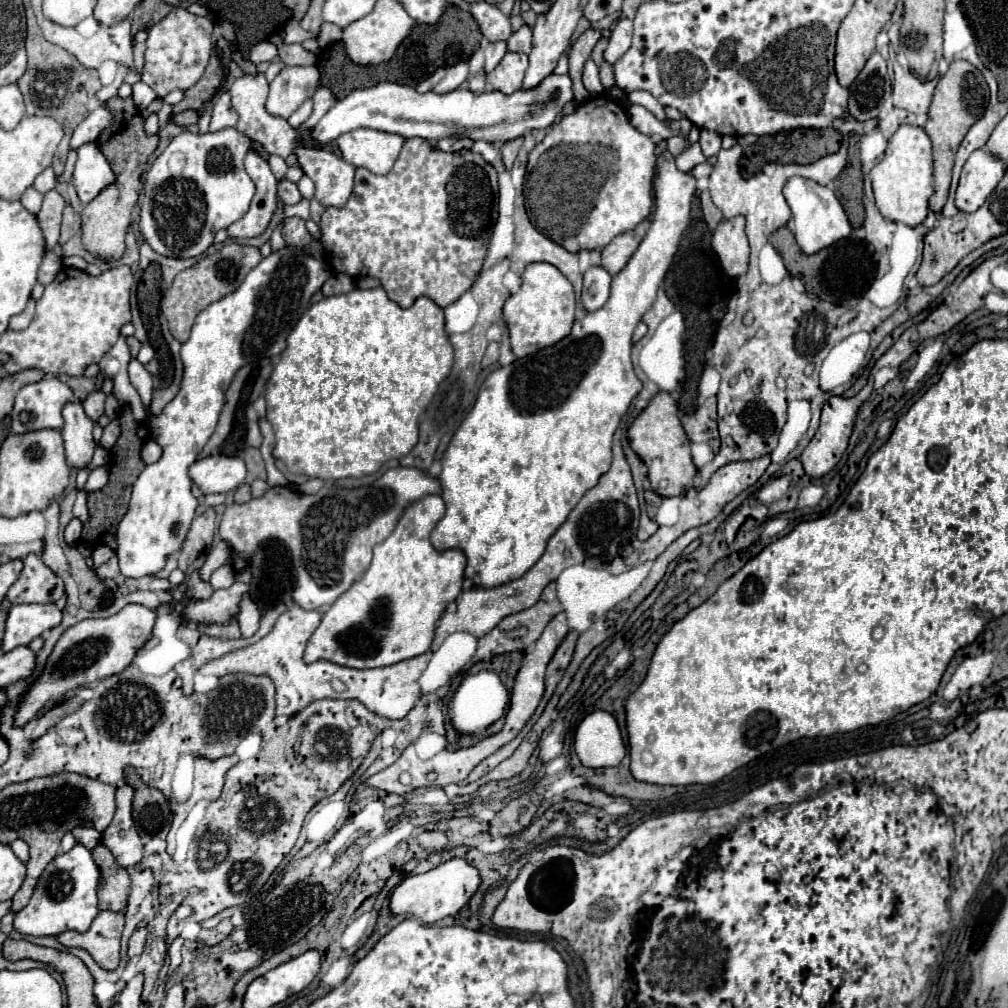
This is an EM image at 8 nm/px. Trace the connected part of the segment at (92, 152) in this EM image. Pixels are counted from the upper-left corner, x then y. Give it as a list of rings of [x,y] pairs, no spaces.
[[[96,142],[78,148],[78,160],[72,182],[82,204],[92,202],[106,186],[116,182],[116,174]]]

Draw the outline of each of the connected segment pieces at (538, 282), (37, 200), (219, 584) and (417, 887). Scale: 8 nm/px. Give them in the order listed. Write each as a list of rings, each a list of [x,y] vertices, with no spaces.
[[[534,262],[528,264],[522,274],[522,286],[516,294],[512,294],[504,304],[504,318],[510,332],[510,346],[516,358],[524,358],[528,354],[534,354],[536,350],[548,348],[562,338],[566,338],[572,330],[576,316],[576,298],[574,288],[556,270],[556,266],[546,262]]]
[[[28,188],[28,190],[22,194],[20,202],[24,204],[26,210],[30,210],[32,214],[38,214],[38,210],[40,210],[40,206],[42,206],[42,194],[40,194],[36,188]]]
[[[226,564],[226,566],[220,566],[212,578],[210,578],[210,584],[214,590],[220,590],[220,588],[228,588],[234,584],[234,574],[232,574],[232,568]]]
[[[452,858],[434,870],[404,878],[392,892],[390,910],[392,910],[392,914],[408,912],[408,914],[420,918],[422,922],[432,924],[432,922],[442,920],[444,916],[458,914],[468,904],[468,900],[474,896],[474,892],[478,890],[480,884],[482,884],[482,876],[476,866],[468,864],[464,858]]]

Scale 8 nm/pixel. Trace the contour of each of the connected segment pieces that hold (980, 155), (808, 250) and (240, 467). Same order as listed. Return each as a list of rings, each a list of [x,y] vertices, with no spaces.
[[[976,150],[968,158],[968,162],[962,168],[960,184],[956,190],[956,208],[970,214],[976,212],[992,194],[992,190],[998,186],[1006,172],[1006,164],[1002,160],[996,160],[986,150]]]
[[[794,176],[784,186],[784,196],[792,210],[792,218],[787,226],[796,236],[796,242],[800,244],[804,254],[814,254],[826,246],[832,246],[832,242],[838,242],[850,236],[852,226],[848,222],[848,216],[840,200],[834,196],[834,192],[828,186],[820,186],[814,180]]]
[[[206,456],[188,468],[190,478],[204,494],[236,490],[246,478],[246,464],[238,456]]]

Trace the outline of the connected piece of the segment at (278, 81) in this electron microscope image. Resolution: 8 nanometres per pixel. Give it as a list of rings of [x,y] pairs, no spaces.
[[[286,66],[270,84],[270,96],[266,102],[268,112],[288,118],[316,92],[318,78],[320,74],[316,66]]]

